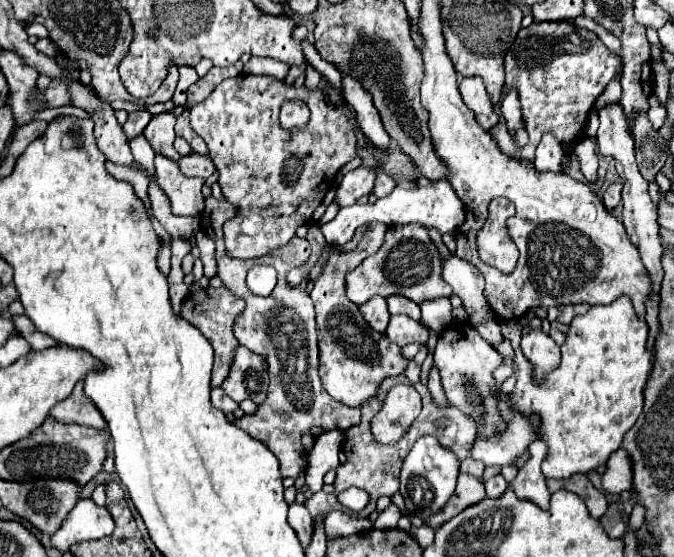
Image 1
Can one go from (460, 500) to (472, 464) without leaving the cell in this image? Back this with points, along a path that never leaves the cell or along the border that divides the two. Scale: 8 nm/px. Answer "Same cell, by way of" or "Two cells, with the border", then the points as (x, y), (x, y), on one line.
Two cells, with the border (459, 472), (469, 473), (470, 475), (473, 475), (474, 477), (477, 477), (480, 480)

